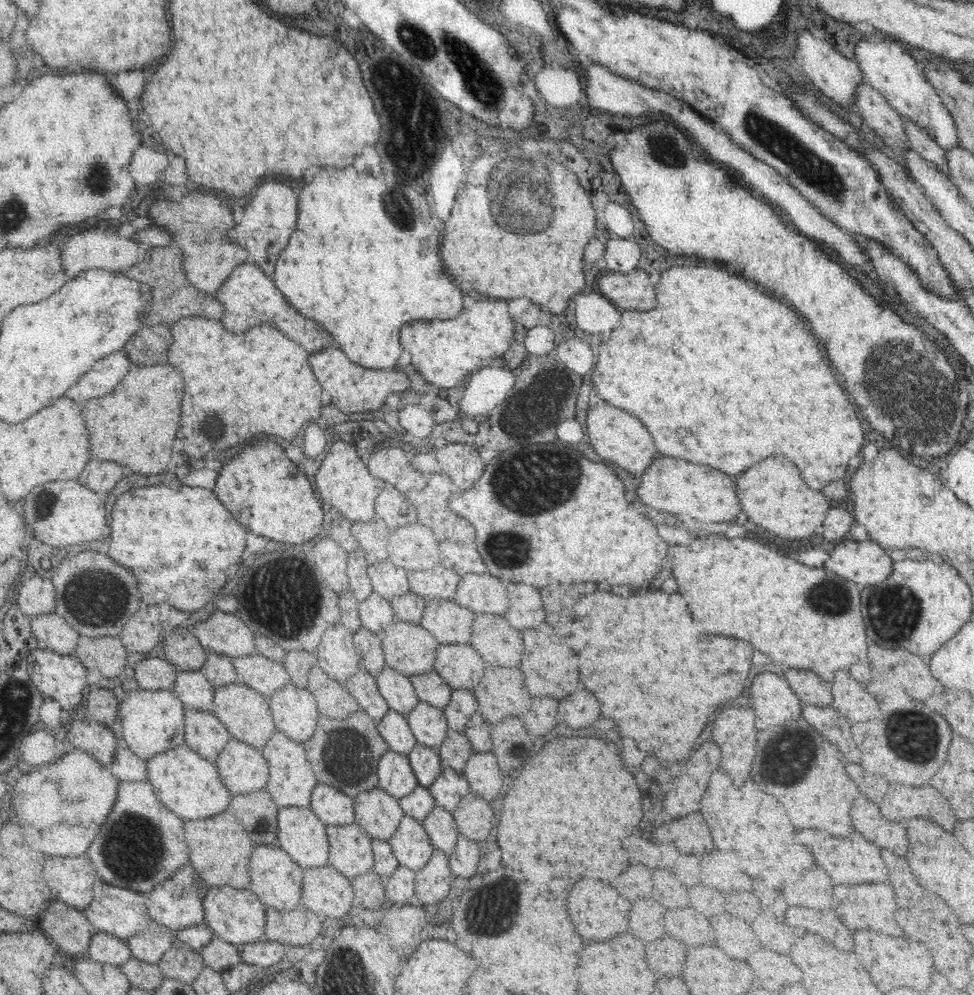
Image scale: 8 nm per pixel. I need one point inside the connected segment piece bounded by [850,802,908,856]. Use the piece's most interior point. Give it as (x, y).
(885, 834)

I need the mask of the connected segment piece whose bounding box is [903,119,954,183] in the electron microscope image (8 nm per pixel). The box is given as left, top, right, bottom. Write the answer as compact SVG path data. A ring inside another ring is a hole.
M904 119L903 122L905 133L907 134L910 148L914 149L926 161L934 163L938 171L946 173L948 179L953 182L949 176L949 168L947 167L947 156L944 150L941 150L940 145L930 137L930 134L924 132L922 127Z

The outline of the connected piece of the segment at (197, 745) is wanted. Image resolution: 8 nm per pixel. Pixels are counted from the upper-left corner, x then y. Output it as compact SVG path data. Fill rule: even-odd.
M185 708L183 724L184 744L204 758L216 760L230 740L230 732L213 712Z

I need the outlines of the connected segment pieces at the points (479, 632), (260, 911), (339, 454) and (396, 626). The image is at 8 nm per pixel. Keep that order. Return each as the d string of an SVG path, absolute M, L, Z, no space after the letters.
M482 614L472 627L470 644L486 662L498 662L498 666L516 666L524 652L522 636L506 618Z
M232 886L209 887L208 894L202 898L204 923L212 930L214 936L236 946L250 944L258 938L265 937L266 914L259 896L253 891L236 889Z
M336 440L326 454L320 470L316 472L316 488L314 489L324 502L338 508L350 520L370 520L374 516L374 502L384 482L371 476L366 464L360 460L356 450L346 440Z
M396 618L379 636L384 660L396 672L411 677L434 669L438 642L423 626Z

